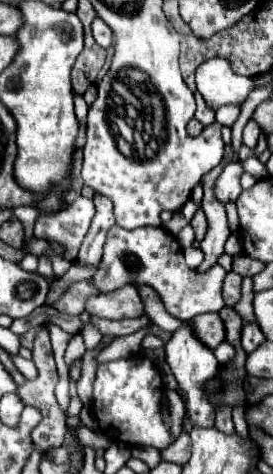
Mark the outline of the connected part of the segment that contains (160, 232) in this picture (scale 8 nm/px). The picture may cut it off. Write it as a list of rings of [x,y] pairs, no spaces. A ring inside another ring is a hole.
[[[116,225],[108,233],[104,255],[102,255],[102,265],[98,273],[94,275],[94,283],[98,291],[114,291],[128,283],[152,285],[160,293],[166,305],[166,311],[172,317],[192,319],[200,313],[220,311],[224,307],[222,285],[224,285],[226,273],[228,271],[220,265],[214,265],[204,273],[190,269],[184,263],[180,243],[162,227],[138,227],[138,229],[128,231]]]

